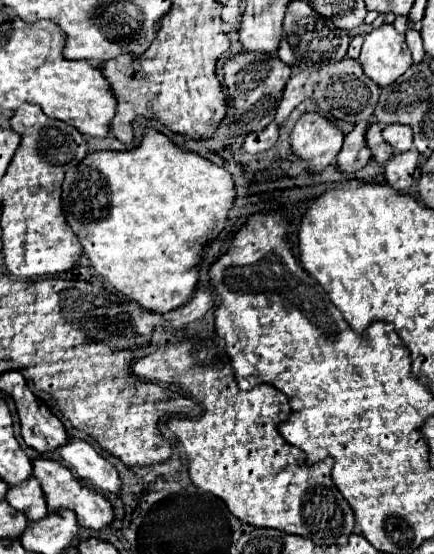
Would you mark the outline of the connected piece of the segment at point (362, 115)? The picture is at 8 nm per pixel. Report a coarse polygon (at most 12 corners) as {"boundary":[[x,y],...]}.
{"boundary":[[355,59],[289,79],[275,119],[243,151],[273,147],[281,123],[305,99],[347,123],[373,115],[381,87]]}

